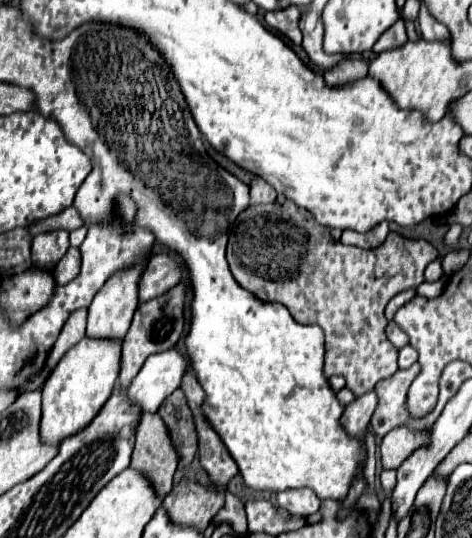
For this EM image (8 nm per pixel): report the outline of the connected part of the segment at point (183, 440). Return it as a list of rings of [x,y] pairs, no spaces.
[[[181,389],[171,393],[167,401],[157,411],[169,431],[169,437],[177,449],[179,455],[179,471],[189,467],[193,457],[197,455],[197,437],[195,437],[195,425],[193,425],[193,415],[187,407],[185,395]]]

